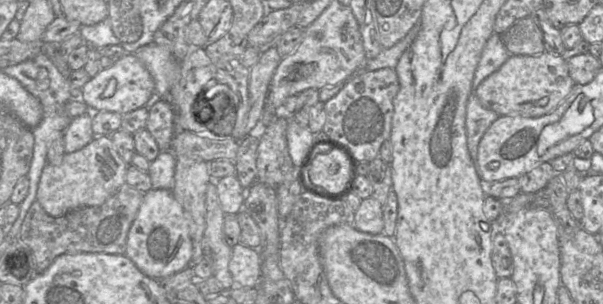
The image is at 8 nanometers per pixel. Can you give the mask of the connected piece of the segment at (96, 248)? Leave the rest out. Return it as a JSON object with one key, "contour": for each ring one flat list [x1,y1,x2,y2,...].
{"contour":[[125,183,102,205,78,208,61,217,49,216,35,200,22,223,19,239,31,250,38,274,45,272,57,257,64,254,125,254,128,232,143,196,144,193]]}

